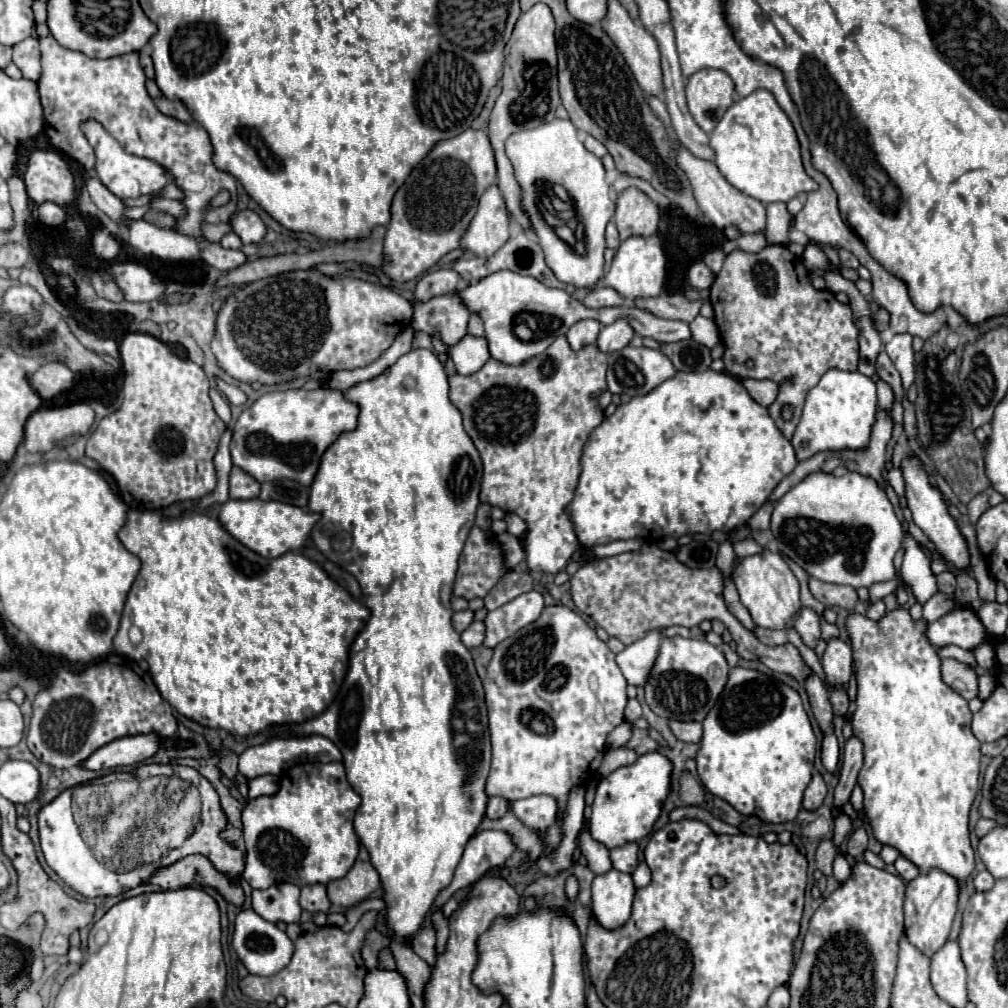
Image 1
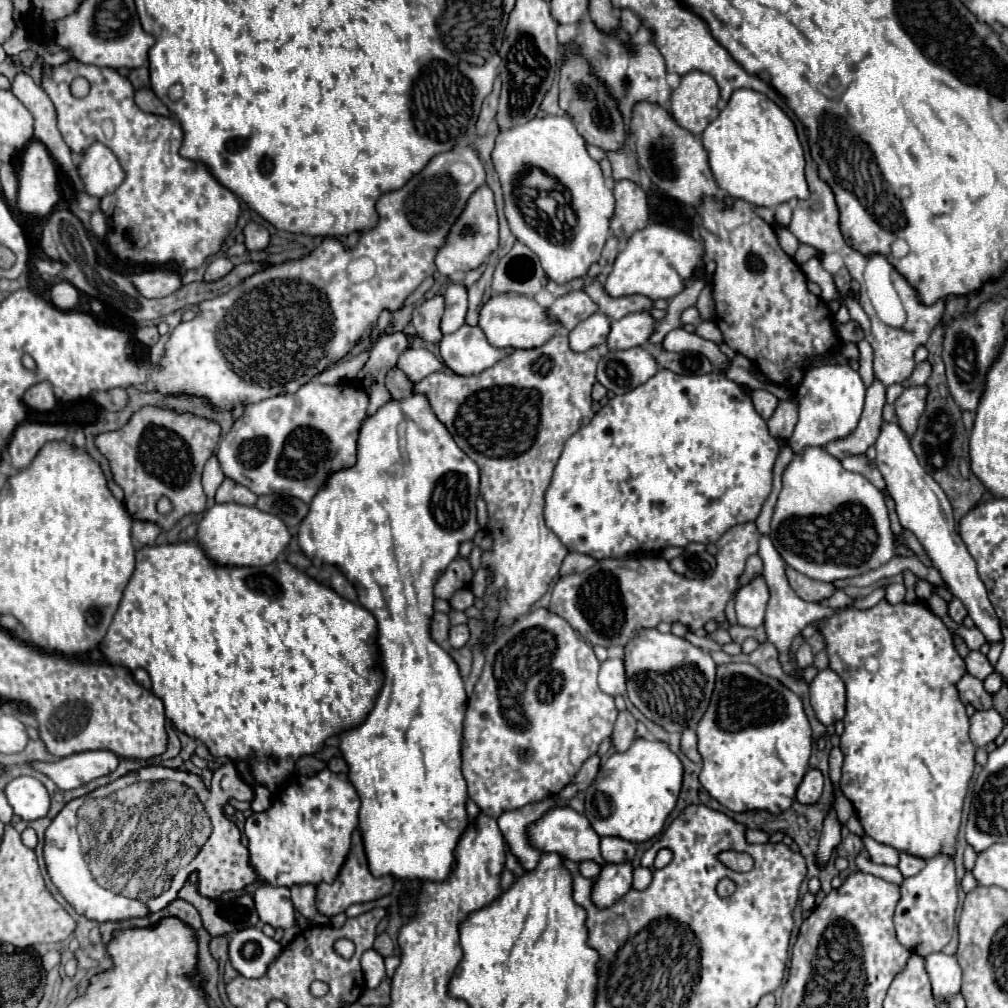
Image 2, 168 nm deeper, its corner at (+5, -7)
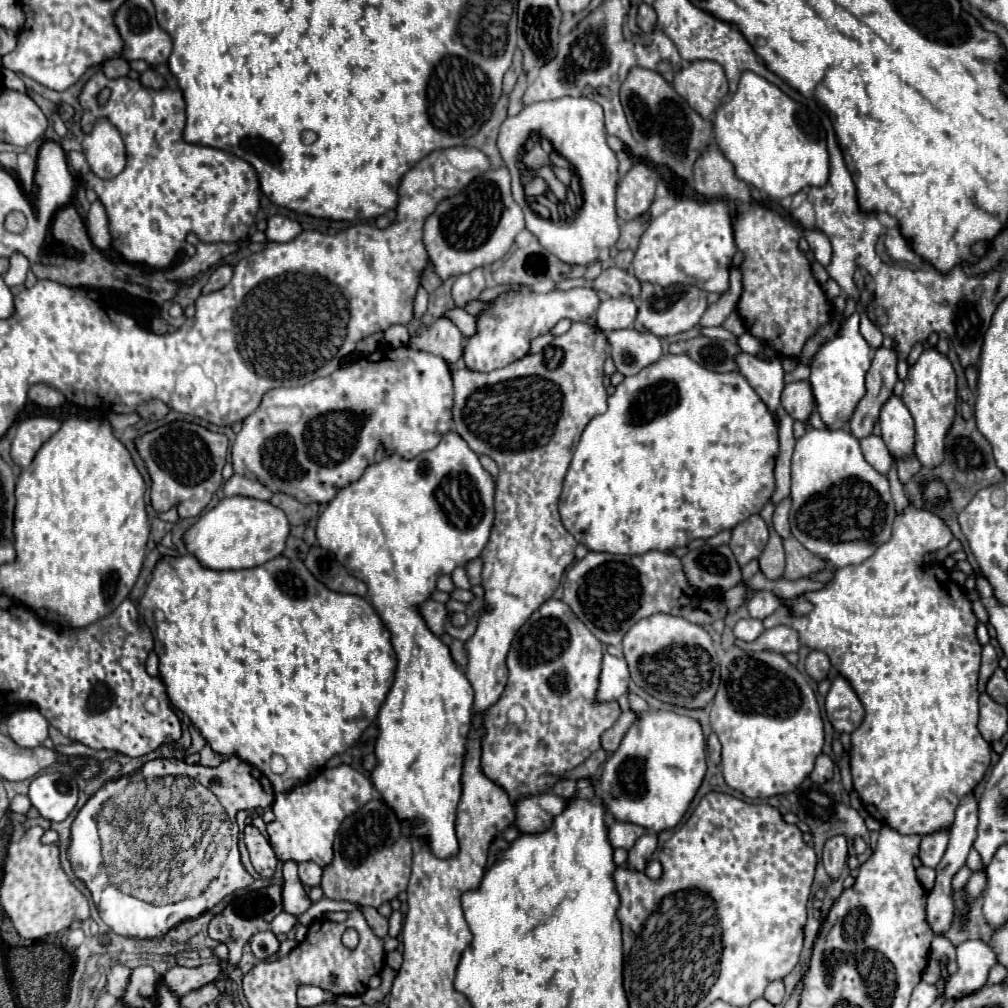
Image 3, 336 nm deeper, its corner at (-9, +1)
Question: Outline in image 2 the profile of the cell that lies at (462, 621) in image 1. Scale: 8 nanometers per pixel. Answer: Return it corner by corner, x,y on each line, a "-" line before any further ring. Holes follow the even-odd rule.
434,613
432,617
432,639
436,643
444,643
450,635
450,619
446,613

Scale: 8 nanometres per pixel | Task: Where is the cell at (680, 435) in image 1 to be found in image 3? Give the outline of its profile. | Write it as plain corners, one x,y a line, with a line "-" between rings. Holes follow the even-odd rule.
664,353
656,363
644,367
640,373
624,377
616,391
608,397
608,409
602,415
596,415
584,429
580,443
574,451
572,463
568,467
570,475
564,477
564,489
560,495
560,517
568,533
590,549
622,555
644,555
648,551
674,551
686,547
694,539
710,539
724,529
736,527
740,521
748,519
766,505
774,493
774,461
778,453
778,429
776,419
768,413
768,407
756,397
756,391
736,373
712,373
692,361
688,355
670,355

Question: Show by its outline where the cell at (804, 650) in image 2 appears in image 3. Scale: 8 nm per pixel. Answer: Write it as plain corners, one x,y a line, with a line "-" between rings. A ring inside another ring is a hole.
810,651
808,657
806,657
806,673
808,673
816,683
820,683
822,679
826,679
828,671
830,671
830,661
828,661
826,653

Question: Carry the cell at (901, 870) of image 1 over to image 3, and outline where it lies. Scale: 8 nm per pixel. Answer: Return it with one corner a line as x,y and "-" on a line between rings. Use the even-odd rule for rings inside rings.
940,829
936,833
924,835
922,845
920,845
920,861
926,867
936,867
946,851
948,845
948,829

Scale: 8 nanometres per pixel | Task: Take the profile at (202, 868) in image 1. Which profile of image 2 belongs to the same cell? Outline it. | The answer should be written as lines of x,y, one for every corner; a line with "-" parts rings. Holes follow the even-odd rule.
190,873
188,881
178,893
180,899
192,903
204,919
204,927
210,931
212,937
242,929
242,927
252,927
258,925
258,915
252,903
250,895
240,895
230,901
214,901
198,891
198,873

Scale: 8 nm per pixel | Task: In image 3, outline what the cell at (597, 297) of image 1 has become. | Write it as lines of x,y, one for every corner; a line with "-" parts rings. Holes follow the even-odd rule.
516,287
500,293
494,301
486,305
484,311
476,315
476,335
464,343
464,363
470,371
494,371
514,363
530,353
530,343
538,335
548,333
560,319
586,321
596,313
600,297
590,287
574,287
568,291
554,289
550,293
536,293
528,287

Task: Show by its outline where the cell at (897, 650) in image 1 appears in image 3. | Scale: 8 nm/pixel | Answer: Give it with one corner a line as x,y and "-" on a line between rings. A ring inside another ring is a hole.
908,505
902,513
896,515
896,519
892,523
892,537
884,545
880,545
872,557
868,557
860,565
848,565
848,567
840,567
840,569
832,567
832,579
828,583
824,583
822,589
802,593
802,597
812,603
810,613
796,617
796,615
790,613
788,607
780,605
770,617
764,619
766,629
776,627
776,625
786,625
786,627
796,629
800,645
824,651
828,655
832,667
856,691
858,699
864,705
866,717
864,717
862,725
852,733
850,767
852,767
854,789
860,795
862,807
876,821
882,821
882,823
890,825
892,829
896,829
904,835
928,835
928,833
950,827
952,821
954,821
954,813
956,813
956,807
960,803
960,797
964,797
964,793
970,793
978,785
978,781
982,781
986,769
990,767
990,743
984,741
984,737
978,731
978,669
980,669
980,653
982,653
982,645
978,643
978,637
976,637
978,619
972,611
970,599
966,599
964,589
958,583
952,581
946,567
942,567
942,563
924,563
924,557
928,553
944,549
952,539
954,539
954,535
950,531
950,527
938,515
934,515
926,509
918,509
914,505

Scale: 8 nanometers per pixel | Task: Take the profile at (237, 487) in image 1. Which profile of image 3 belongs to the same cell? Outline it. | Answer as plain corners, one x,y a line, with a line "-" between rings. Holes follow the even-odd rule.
234,475
232,479
228,479
224,483
224,495
232,497
232,495
242,495
242,497
254,497
254,499
264,499
268,501
272,497
272,491
268,487
264,487
260,481
256,479
248,479
248,477
240,477

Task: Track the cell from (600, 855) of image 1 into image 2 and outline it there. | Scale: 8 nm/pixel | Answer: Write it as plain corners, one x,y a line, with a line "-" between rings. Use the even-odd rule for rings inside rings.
562,807
562,809
552,809
550,813
546,813
546,817
542,817
542,821
534,823
530,829
530,841
532,845
536,845
542,851
548,853
558,853
562,857
568,857
574,863
580,861
594,861
600,867
604,867
604,859
600,855
600,837
594,833
592,825
588,823
588,819
580,813
576,813
570,807

